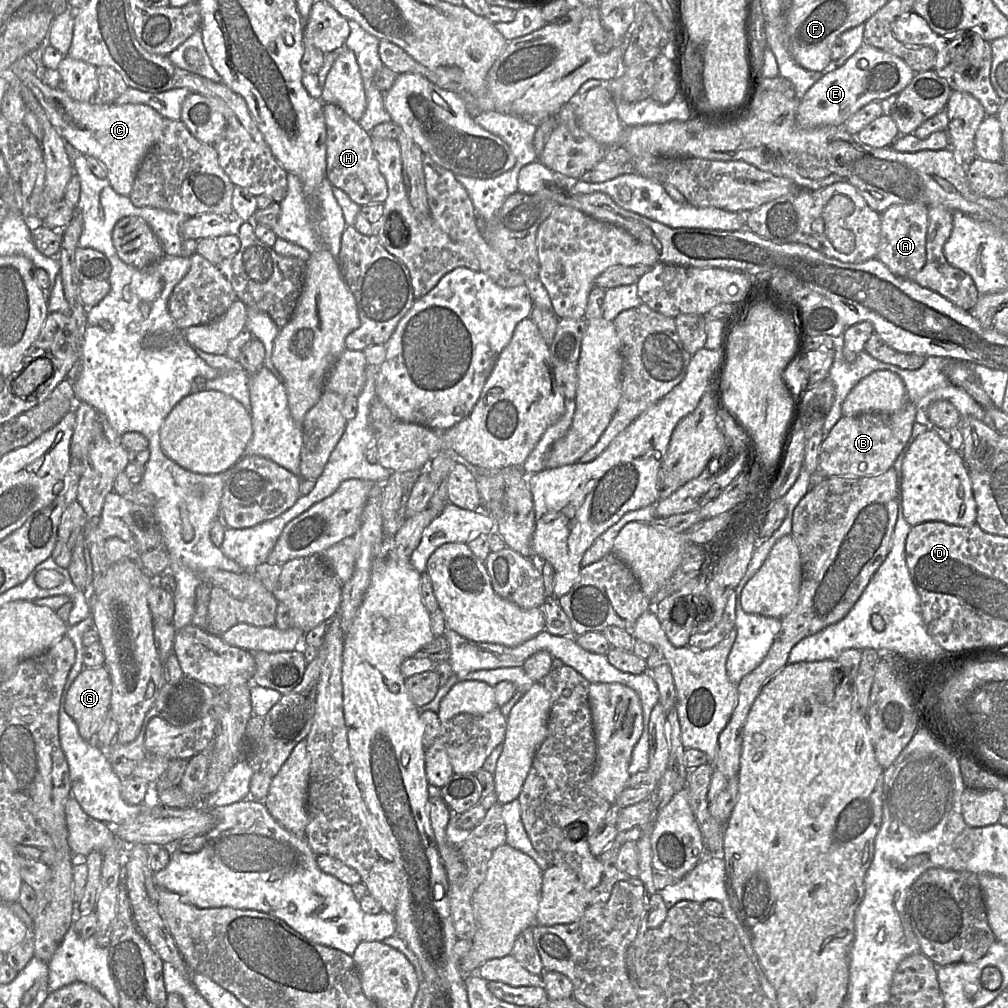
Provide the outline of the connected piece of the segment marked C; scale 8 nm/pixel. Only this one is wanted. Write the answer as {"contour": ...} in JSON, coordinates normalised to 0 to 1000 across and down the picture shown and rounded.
{"contour":[[[18,59],[10,66],[21,80],[33,91],[45,109],[51,123],[57,131],[67,140],[79,153],[90,154],[99,159],[106,168],[106,178],[112,188],[119,193],[129,194],[137,168],[149,146],[159,137],[164,117],[153,107],[144,103],[98,103],[94,100],[79,101],[70,97],[62,87],[52,87],[42,77],[21,64]]]}

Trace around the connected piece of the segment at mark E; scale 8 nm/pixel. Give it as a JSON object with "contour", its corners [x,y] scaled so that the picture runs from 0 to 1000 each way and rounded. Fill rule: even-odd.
{"contour":[[[856,44],[834,66],[819,72],[793,100],[791,123],[800,129],[813,125],[836,125],[839,119],[864,101],[874,101],[894,92],[908,75],[906,68],[893,57]]]}

